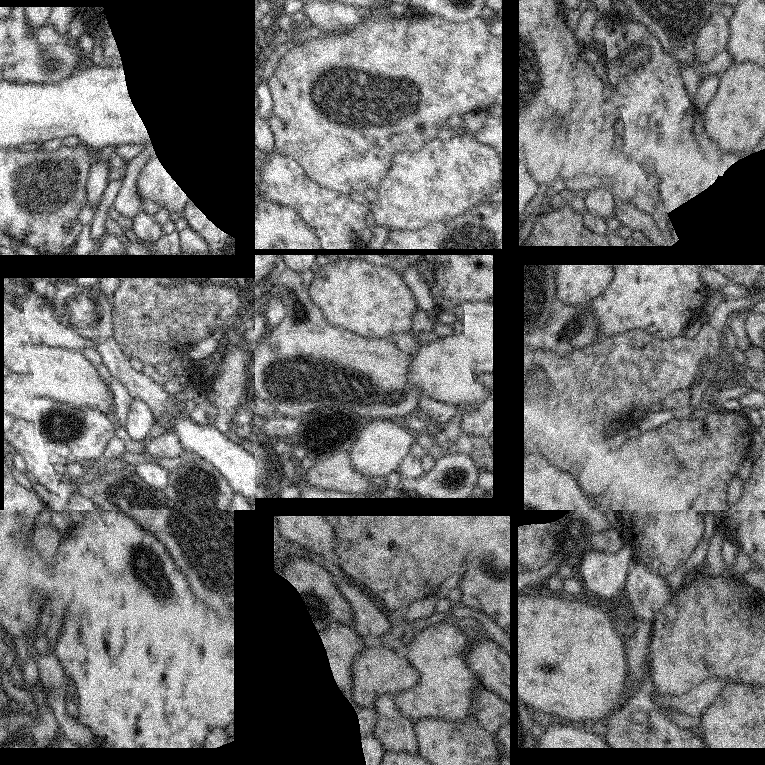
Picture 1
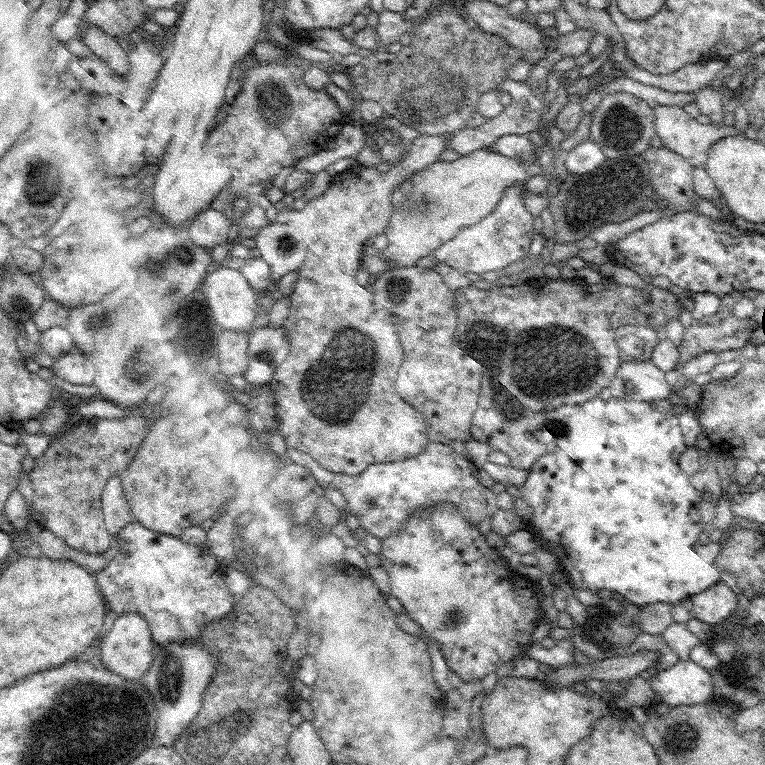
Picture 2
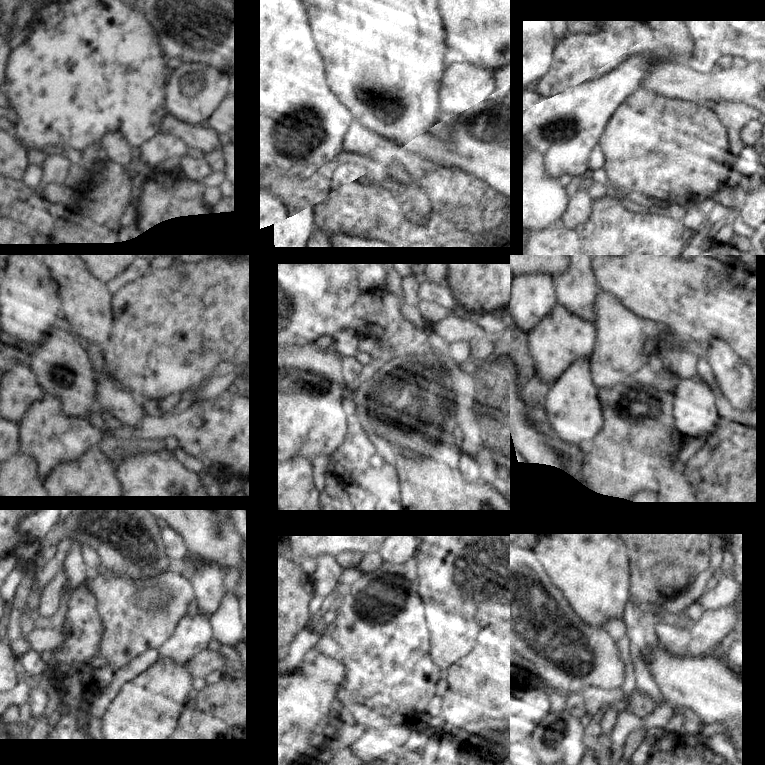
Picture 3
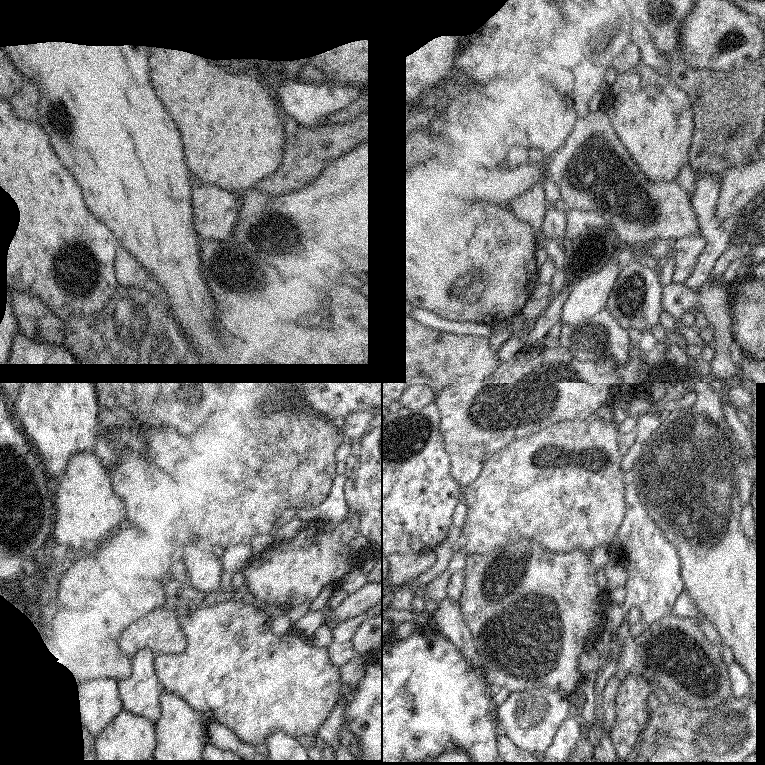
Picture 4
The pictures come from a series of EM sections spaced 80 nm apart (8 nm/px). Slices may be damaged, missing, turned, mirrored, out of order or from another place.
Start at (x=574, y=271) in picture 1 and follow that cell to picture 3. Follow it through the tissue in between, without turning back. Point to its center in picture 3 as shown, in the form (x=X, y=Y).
(x=469, y=87)

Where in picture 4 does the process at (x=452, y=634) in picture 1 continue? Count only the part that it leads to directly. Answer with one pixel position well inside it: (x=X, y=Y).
(x=259, y=683)

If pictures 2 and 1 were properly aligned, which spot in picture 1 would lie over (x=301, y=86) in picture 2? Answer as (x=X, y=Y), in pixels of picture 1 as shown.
(x=78, y=202)

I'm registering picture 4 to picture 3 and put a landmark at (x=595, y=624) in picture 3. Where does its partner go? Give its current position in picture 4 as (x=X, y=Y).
(x=657, y=174)

